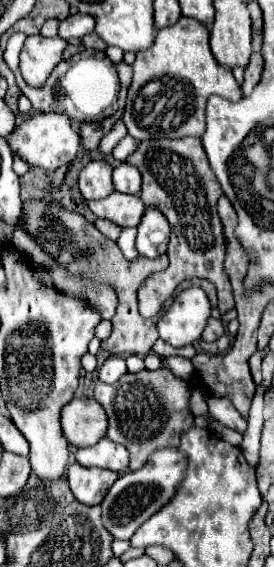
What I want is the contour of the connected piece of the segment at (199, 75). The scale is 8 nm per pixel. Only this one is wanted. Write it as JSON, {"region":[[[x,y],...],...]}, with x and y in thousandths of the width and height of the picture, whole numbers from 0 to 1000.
{"region":[[[664,28],[642,42],[584,49],[547,85],[496,92],[489,138],[467,159],[445,212],[467,236],[511,250],[569,243],[737,240],[752,226],[745,190],[774,166],[796,166],[839,180],[869,180],[883,173],[847,123],[803,120],[766,92],[759,49],[708,32]]]}

